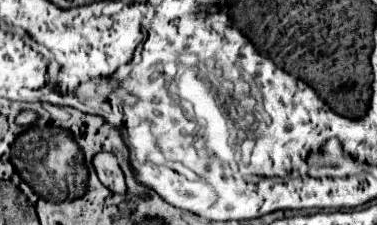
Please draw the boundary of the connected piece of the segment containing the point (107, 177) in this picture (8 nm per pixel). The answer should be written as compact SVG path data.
M99 153L95 155L93 159L93 165L95 165L95 171L101 179L101 183L113 191L113 193L119 193L123 195L127 191L127 185L125 185L125 175L119 167L119 161L113 153Z

